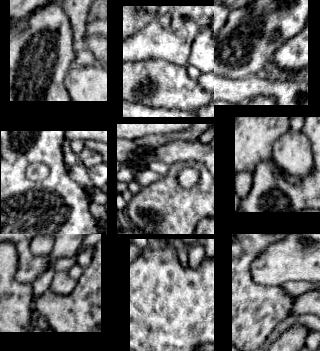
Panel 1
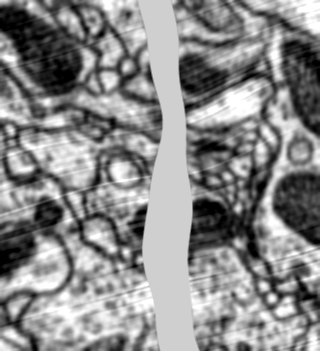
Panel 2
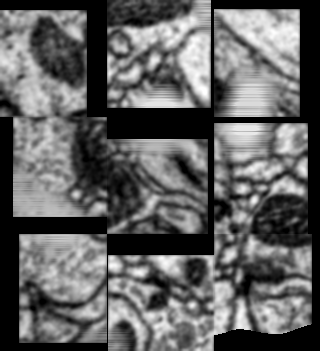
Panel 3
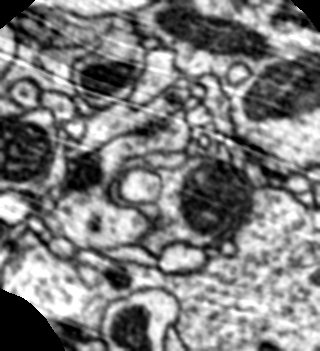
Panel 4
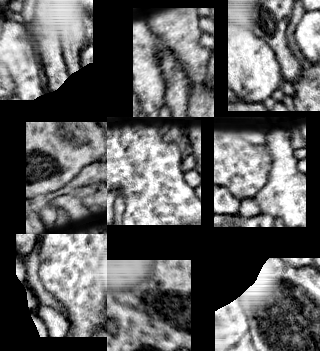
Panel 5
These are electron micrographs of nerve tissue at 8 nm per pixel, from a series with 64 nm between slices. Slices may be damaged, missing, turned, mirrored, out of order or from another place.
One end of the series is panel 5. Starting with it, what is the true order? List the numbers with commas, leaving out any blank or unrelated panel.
5, 1, 2, 4, 3

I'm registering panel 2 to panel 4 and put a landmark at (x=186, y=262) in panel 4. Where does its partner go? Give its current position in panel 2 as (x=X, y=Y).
(x=104, y=249)

